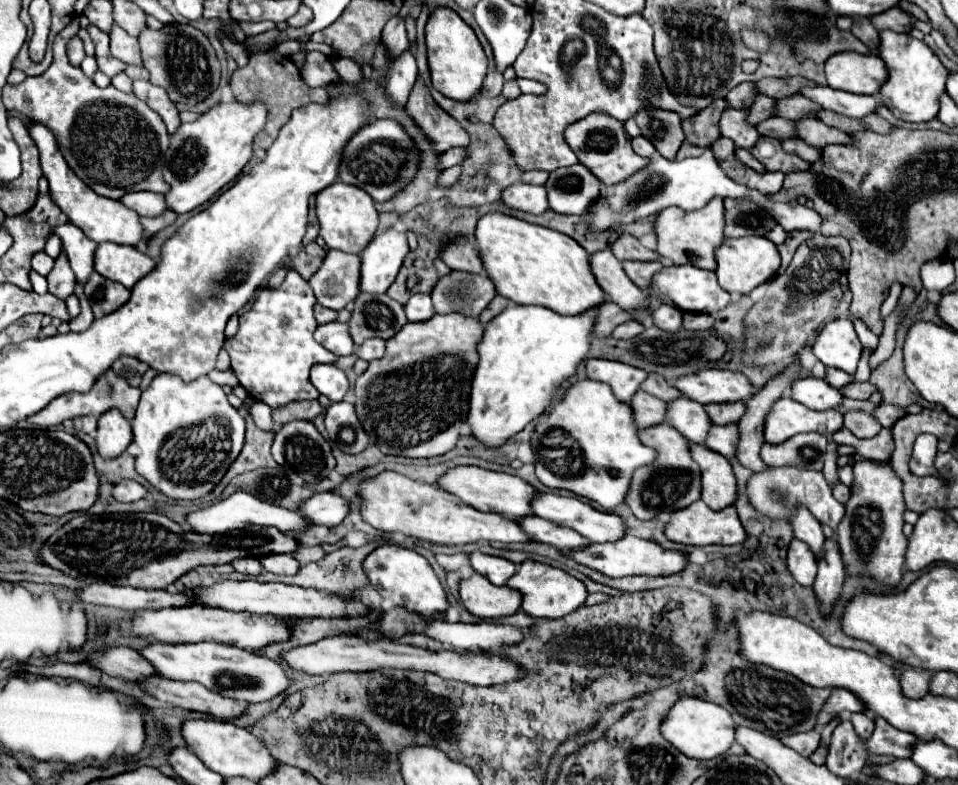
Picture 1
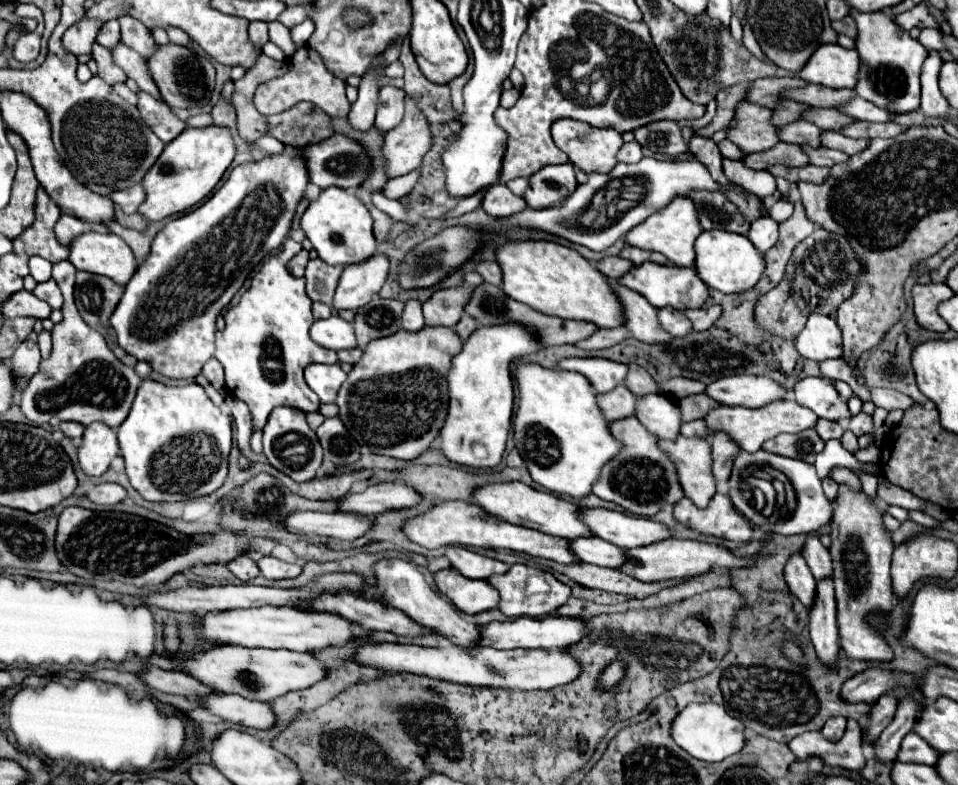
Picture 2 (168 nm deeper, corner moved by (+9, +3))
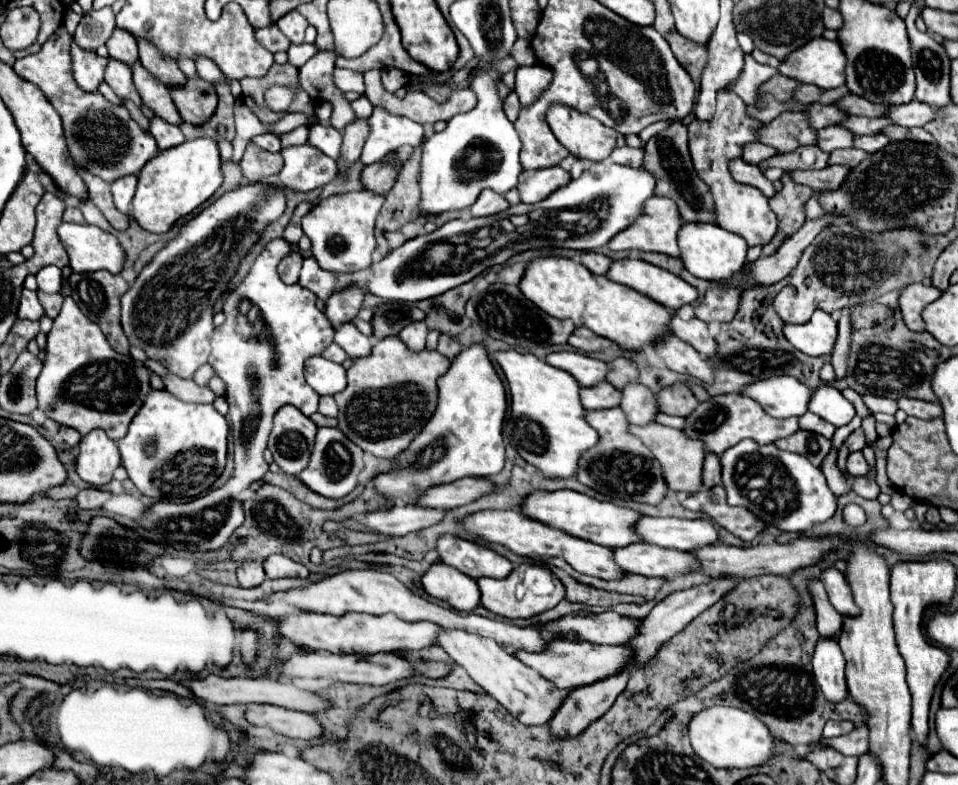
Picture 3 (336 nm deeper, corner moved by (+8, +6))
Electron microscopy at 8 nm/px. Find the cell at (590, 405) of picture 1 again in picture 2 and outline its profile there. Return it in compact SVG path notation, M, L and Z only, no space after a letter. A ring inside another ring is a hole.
M520 363L514 371L514 377L518 383L518 411L512 423L512 431L516 449L524 459L532 479L558 495L584 497L592 493L592 483L598 481L602 465L606 465L620 451L620 443L610 435L608 423L600 413L596 393L592 391L588 379L576 371L544 369L538 363Z

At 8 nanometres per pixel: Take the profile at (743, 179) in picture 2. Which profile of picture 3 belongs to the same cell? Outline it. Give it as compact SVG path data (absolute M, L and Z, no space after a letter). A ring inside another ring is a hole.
M735 158L729 162L729 172L731 176L741 182L741 184L751 184L755 188L759 188L767 198L771 198L775 194L775 188L773 188L773 182L765 178L765 174L753 166L753 164L747 164L745 160L741 158Z

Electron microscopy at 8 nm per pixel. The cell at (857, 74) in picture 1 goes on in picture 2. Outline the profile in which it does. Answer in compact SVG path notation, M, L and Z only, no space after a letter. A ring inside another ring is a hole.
M824 45L812 53L812 59L798 71L808 83L820 83L832 89L854 89L858 75L858 53L840 45Z

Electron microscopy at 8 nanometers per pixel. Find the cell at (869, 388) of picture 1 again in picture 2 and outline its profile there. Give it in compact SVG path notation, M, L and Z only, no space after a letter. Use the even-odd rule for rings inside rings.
M870 389L872 391L872 401L876 407L884 407L886 411L892 411L892 409L902 409L906 411L908 407L914 407L916 403L904 395L904 393L898 393L898 391L892 391L892 389Z

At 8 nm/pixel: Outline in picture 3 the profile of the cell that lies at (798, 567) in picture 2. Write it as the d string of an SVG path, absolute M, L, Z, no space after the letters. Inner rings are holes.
M811 578L807 582L807 590L809 590L813 604L815 604L819 634L821 636L837 636L841 630L841 624L843 624L843 616L829 604L823 584L817 578Z

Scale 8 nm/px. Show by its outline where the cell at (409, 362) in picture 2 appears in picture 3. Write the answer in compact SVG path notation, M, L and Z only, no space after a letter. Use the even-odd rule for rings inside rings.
M399 336L379 340L369 356L355 358L347 370L347 388L335 394L339 428L359 448L373 456L399 456L425 428L437 408L437 378L447 372L451 360L437 350L409 350Z

